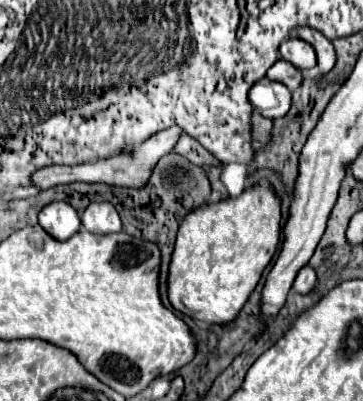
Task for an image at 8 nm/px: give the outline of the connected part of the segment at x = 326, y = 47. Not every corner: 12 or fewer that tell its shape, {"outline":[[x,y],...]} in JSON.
{"outline":[[297,29],[297,37],[315,47],[319,71],[335,65],[335,49],[317,29]]}

